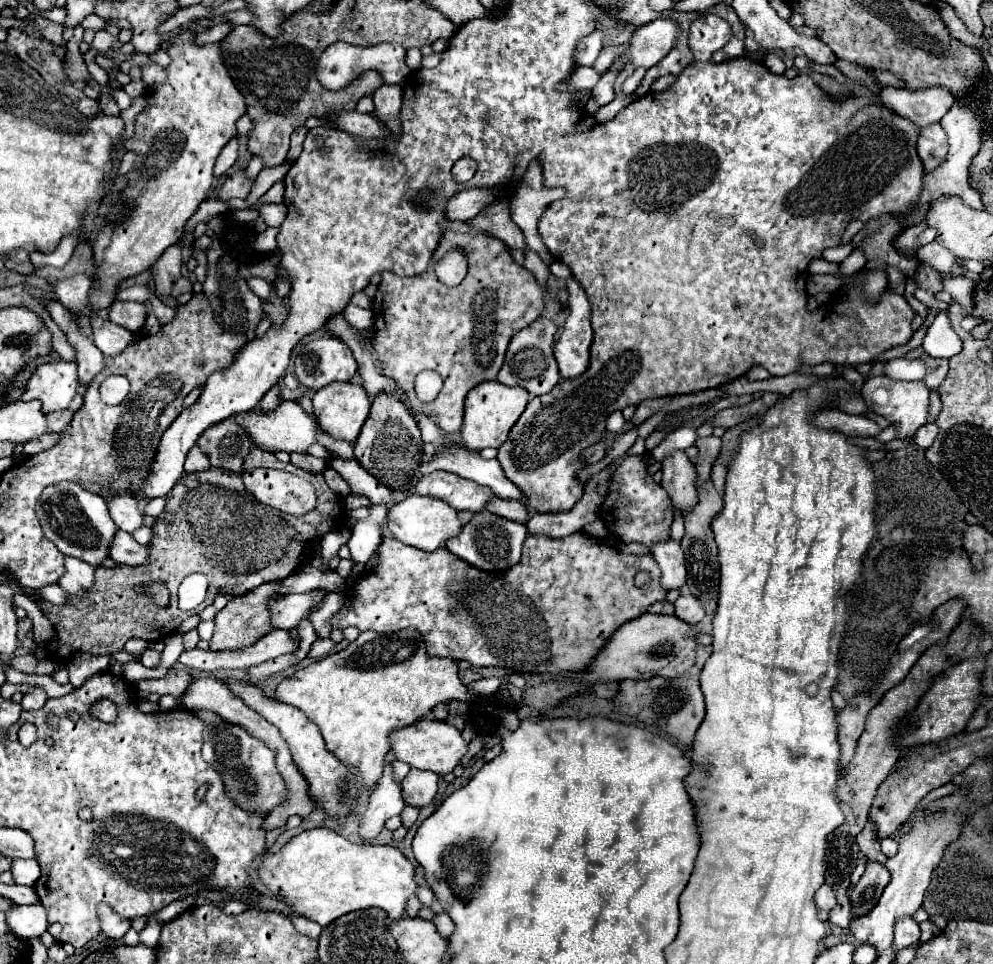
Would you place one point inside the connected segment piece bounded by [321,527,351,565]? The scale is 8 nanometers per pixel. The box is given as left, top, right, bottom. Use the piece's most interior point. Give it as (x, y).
(331, 544)

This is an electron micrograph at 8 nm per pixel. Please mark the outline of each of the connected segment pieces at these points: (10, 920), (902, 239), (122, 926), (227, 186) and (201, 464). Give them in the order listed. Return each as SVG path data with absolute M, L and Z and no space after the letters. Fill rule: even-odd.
M35 903L35 905L13 905L13 909L7 911L7 925L17 937L21 937L25 941L29 937L39 937L47 931L45 907L41 907L39 903Z
M923 221L923 223L919 223L919 225L915 225L915 227L911 227L911 229L905 229L905 233L901 233L895 241L897 241L897 249L901 249L901 251L905 251L905 253L911 253L911 251L917 251L917 245L915 245L915 239L917 239L917 235L921 233L921 231L925 231L925 227L927 227L927 223Z
M97 905L97 915L101 921L101 935L105 939L121 939L129 931L129 919L121 919L109 905Z
M237 171L231 177L227 177L227 181L223 183L223 187L219 191L219 197L221 199L233 199L233 197L245 199L251 191L251 185L253 183L245 177L245 171Z
M199 447L189 449L187 459L185 459L185 473L191 473L191 471L207 471L209 467L211 467L209 465L209 459L205 457L205 453Z

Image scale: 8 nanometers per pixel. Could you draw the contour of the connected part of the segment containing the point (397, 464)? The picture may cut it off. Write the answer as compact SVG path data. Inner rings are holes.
M379 393L371 397L371 413L355 441L355 457L359 463L389 489L399 489L407 483L417 465L421 465L421 453L421 431L417 429L417 421L413 421L413 413L397 401L397 393Z

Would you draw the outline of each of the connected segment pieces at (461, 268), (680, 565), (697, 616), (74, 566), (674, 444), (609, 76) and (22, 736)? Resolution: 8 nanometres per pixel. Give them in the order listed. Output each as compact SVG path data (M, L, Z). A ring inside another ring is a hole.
M455 251L447 253L445 259L441 259L437 265L435 265L435 273L437 273L437 279L445 285L459 285L465 277L465 267L467 267L467 259L465 255L455 255Z
M667 539L653 547L653 557L661 569L661 585L665 591L681 589L687 579L683 549L677 541Z
M679 595L679 599L675 601L675 617L689 625L697 625L705 617L705 611L699 599L691 595Z
M65 557L65 573L59 577L59 585L67 593L85 593L93 585L93 567L75 557Z
M681 427L681 429L673 431L673 433L669 433L669 435L665 437L665 441L663 441L657 449L653 449L653 453L649 453L649 455L645 457L645 461L647 461L647 463L663 461L671 451L675 451L675 449L687 449L687 447L691 447L695 441L697 441L697 427Z
M607 71L607 73L601 75L599 83L595 85L595 89L593 89L593 99L595 99L595 103L597 103L599 107L603 107L603 105L607 105L607 103L611 103L611 101L615 99L615 91L613 91L613 81L615 81L615 77L617 77L615 71Z
M24 724L21 726L19 732L18 732L18 738L22 745L28 747L36 741L36 729L34 725L32 724Z

